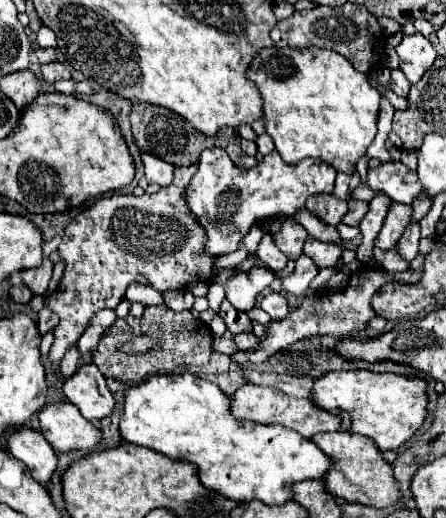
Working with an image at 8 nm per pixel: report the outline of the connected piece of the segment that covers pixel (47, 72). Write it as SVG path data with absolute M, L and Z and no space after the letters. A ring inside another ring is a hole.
M49 62L49 64L43 64L41 66L41 74L43 74L43 80L47 82L59 82L59 80L69 80L71 74L69 70L61 64L61 62Z

